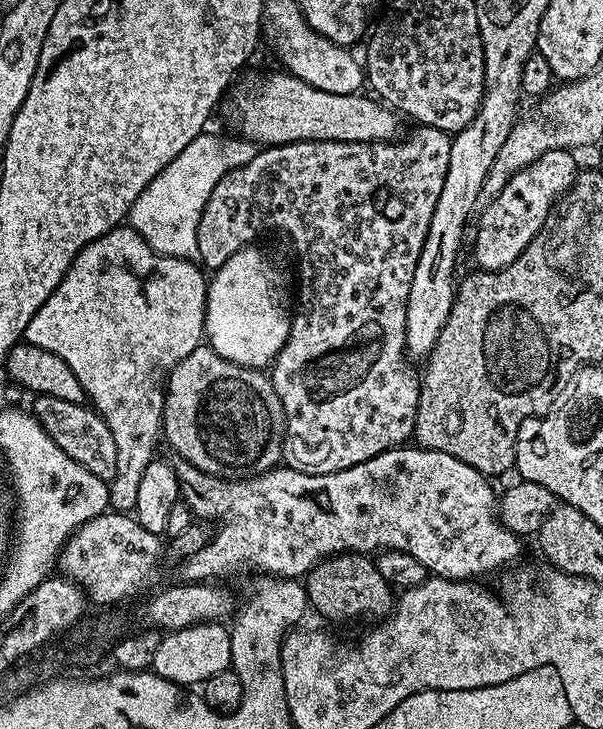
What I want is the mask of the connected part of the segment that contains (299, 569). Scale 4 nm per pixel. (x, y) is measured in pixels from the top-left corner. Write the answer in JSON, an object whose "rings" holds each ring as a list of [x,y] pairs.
{"rings":[[[397,446],[388,449],[387,452],[379,452],[374,458],[370,458],[361,464],[350,466],[346,470],[338,470],[330,474],[306,474],[299,472],[287,466],[277,466],[269,470],[269,472],[261,472],[255,476],[247,478],[237,478],[235,480],[224,480],[220,476],[211,476],[202,470],[195,468],[190,462],[177,459],[174,467],[176,469],[176,477],[180,483],[180,499],[186,502],[186,506],[192,511],[193,517],[200,522],[213,522],[217,520],[220,523],[220,529],[215,529],[214,535],[209,539],[206,546],[202,546],[202,550],[198,550],[198,554],[193,556],[183,557],[180,568],[179,579],[184,582],[212,582],[217,578],[215,576],[224,576],[227,572],[232,572],[235,568],[256,568],[261,573],[274,576],[277,578],[303,578],[308,575],[308,571],[312,569],[319,560],[324,560],[328,556],[334,556],[337,552],[363,552],[365,554],[375,553],[377,550],[402,550],[406,554],[410,554],[413,558],[418,558],[418,562],[422,562],[422,566],[428,568],[432,576],[441,576],[447,580],[466,580],[469,582],[475,581],[475,576],[484,576],[487,572],[496,572],[499,568],[504,568],[507,564],[512,564],[520,556],[521,537],[515,532],[509,530],[506,525],[500,521],[498,515],[498,496],[490,485],[489,477],[484,476],[478,470],[474,470],[474,466],[470,466],[466,462],[462,462],[458,458],[454,458],[445,452],[438,450],[430,450],[429,448],[421,448],[419,446]]]}

